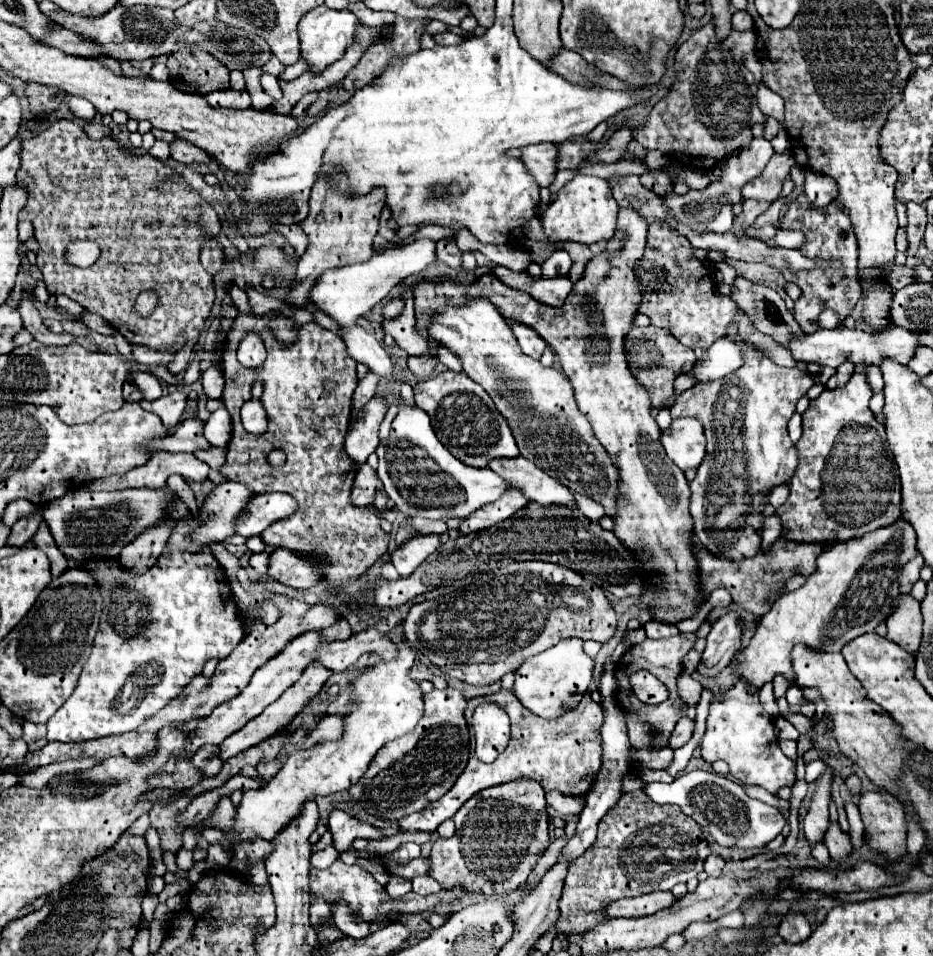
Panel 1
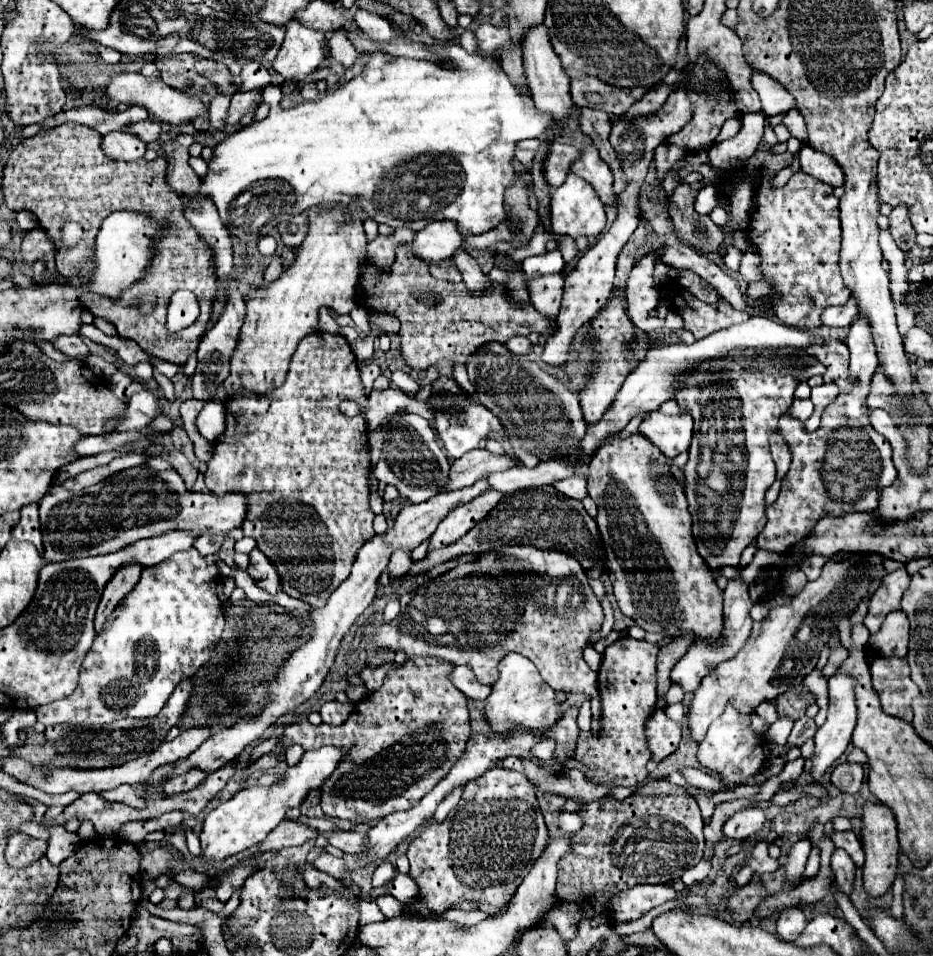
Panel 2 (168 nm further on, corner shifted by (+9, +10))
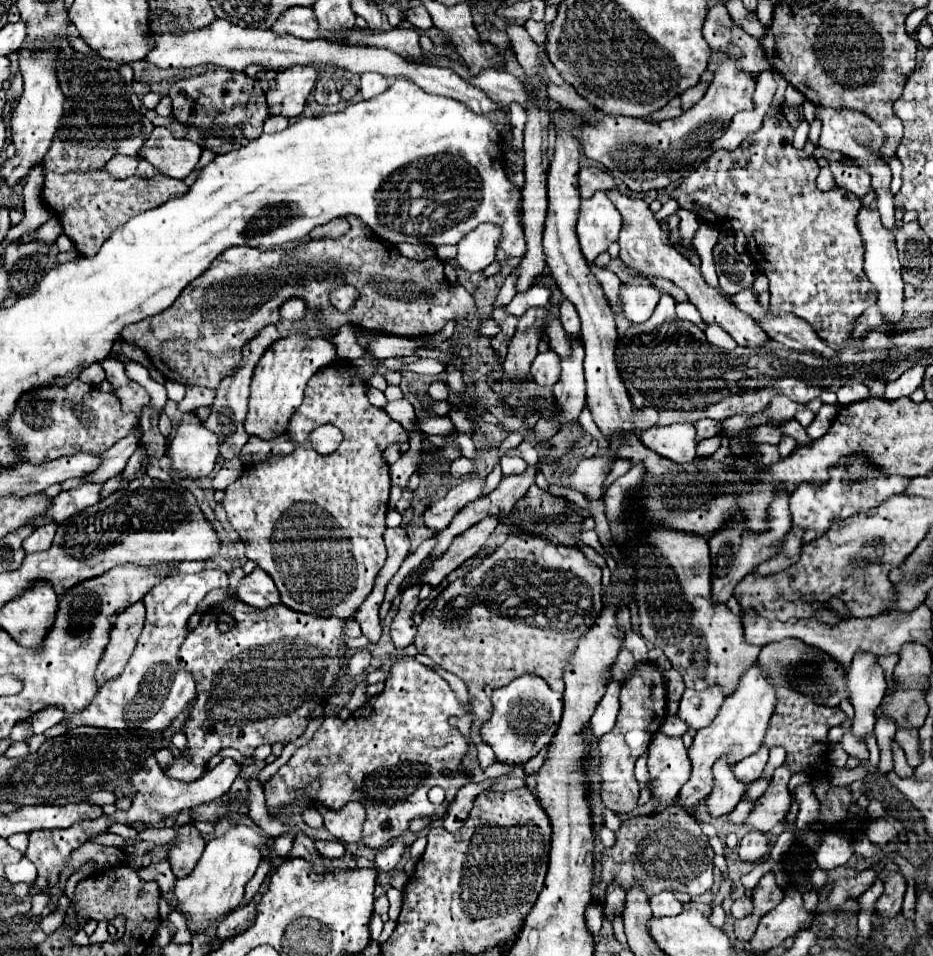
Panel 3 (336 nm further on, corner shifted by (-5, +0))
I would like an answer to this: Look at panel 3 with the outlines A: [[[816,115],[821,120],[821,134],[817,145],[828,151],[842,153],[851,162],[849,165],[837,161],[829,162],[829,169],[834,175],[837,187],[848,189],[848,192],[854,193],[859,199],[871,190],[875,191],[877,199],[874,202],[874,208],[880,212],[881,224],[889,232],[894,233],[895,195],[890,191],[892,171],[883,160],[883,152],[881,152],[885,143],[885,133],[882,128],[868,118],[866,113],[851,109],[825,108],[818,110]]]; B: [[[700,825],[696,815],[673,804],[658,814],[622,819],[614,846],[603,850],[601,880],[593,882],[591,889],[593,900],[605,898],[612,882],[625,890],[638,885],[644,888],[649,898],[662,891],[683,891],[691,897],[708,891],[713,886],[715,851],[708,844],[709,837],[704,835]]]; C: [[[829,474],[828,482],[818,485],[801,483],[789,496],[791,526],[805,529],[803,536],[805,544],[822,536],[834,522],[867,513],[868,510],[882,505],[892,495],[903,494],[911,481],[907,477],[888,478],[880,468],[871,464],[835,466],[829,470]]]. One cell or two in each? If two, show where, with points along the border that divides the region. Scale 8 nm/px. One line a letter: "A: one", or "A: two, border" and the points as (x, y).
A: two, border (851, 164), (859, 165), (870, 176), (871, 189)
B: one
C: one

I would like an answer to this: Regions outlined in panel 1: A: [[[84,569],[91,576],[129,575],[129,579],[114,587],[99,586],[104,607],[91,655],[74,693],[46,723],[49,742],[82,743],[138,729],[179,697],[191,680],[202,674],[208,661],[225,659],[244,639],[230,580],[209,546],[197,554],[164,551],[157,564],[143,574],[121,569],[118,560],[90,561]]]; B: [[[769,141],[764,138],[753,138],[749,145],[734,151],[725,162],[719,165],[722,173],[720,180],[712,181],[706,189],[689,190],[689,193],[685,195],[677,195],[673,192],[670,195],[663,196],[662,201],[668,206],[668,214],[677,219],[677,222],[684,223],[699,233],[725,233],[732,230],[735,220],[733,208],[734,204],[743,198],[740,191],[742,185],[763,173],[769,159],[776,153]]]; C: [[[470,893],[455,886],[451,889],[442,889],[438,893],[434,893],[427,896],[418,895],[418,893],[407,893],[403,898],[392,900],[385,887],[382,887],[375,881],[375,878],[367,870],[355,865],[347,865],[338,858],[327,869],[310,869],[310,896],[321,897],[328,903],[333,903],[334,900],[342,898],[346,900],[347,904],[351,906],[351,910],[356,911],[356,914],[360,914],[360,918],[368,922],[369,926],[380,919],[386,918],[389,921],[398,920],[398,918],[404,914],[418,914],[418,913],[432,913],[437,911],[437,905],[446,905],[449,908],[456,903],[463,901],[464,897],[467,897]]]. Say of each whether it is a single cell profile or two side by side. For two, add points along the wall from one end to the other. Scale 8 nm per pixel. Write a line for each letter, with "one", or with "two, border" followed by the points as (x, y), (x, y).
A: one
B: one
C: one

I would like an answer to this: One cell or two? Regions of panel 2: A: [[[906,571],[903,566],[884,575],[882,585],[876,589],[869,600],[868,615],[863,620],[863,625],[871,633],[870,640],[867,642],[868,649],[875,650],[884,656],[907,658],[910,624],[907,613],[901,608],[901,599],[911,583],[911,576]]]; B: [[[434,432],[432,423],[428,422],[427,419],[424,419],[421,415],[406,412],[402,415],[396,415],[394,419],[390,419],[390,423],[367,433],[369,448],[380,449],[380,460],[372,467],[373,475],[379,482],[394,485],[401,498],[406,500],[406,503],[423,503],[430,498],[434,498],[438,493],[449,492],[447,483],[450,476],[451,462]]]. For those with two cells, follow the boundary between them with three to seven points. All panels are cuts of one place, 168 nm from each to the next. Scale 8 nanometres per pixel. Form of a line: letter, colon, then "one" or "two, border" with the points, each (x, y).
A: two, border (900, 608), (892, 610), (883, 619), (879, 628), (871, 634)
B: one

